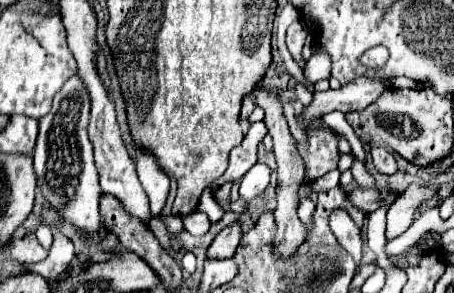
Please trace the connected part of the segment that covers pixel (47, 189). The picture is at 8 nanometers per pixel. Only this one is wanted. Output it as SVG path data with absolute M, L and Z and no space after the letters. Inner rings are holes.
M77 75L69 77L53 99L51 111L39 119L39 137L33 149L39 191L67 223L85 233L85 241L89 241L87 233L97 233L99 229L99 199L103 195L93 161L93 145L87 137L89 111L89 91L85 91L85 85Z

